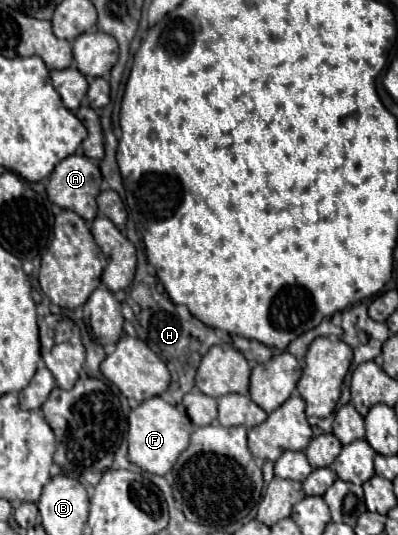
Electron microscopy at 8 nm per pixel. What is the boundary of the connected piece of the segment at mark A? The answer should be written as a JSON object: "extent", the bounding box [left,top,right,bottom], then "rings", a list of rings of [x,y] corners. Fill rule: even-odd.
{"extent":[47,153,101,221],"rings":[[[75,153],[53,169],[47,183],[47,195],[55,205],[79,213],[85,221],[93,221],[97,217],[95,197],[101,191],[99,187],[99,167],[89,157]]]}

